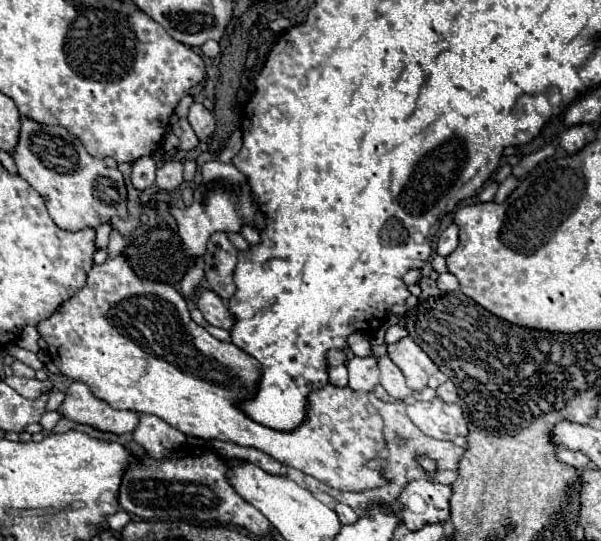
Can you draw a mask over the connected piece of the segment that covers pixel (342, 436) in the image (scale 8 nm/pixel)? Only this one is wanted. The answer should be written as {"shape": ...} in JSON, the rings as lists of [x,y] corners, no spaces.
{"shape":[[[123,254],[115,256],[115,258],[107,258],[103,264],[95,264],[89,272],[89,282],[69,300],[65,300],[49,318],[41,320],[37,324],[37,332],[41,334],[41,338],[47,342],[49,346],[49,356],[53,360],[53,364],[59,368],[59,372],[71,380],[77,380],[77,382],[83,382],[91,388],[93,396],[107,402],[111,408],[115,410],[133,410],[133,412],[143,412],[143,414],[153,414],[153,416],[159,416],[163,418],[167,424],[171,424],[173,428],[181,430],[183,434],[187,436],[195,436],[195,438],[203,438],[203,440],[225,440],[225,442],[233,442],[233,444],[239,444],[239,446],[251,446],[251,448],[257,448],[265,454],[269,454],[271,458],[279,460],[281,464],[285,466],[293,466],[309,476],[315,476],[317,480],[333,486],[335,490],[365,490],[365,488],[377,488],[381,484],[385,484],[385,478],[381,474],[381,470],[369,470],[367,468],[367,462],[373,460],[373,458],[379,458],[381,452],[385,450],[385,440],[383,440],[383,418],[379,416],[379,412],[373,408],[373,404],[369,402],[367,394],[361,394],[361,392],[355,392],[355,390],[349,390],[349,388],[335,388],[331,384],[327,384],[325,388],[321,388],[319,392],[313,392],[309,396],[309,412],[307,412],[307,420],[295,428],[293,432],[279,432],[279,430],[271,430],[267,426],[261,426],[257,422],[253,422],[249,416],[245,416],[239,408],[237,408],[237,402],[253,396],[257,392],[257,380],[259,380],[259,364],[255,358],[247,356],[241,348],[233,346],[231,342],[221,342],[217,338],[213,338],[203,326],[197,326],[191,318],[189,318],[189,308],[187,308],[187,302],[185,298],[169,284],[165,282],[155,282],[155,280],[147,280],[147,278],[139,278],[131,266],[131,260]]]}

